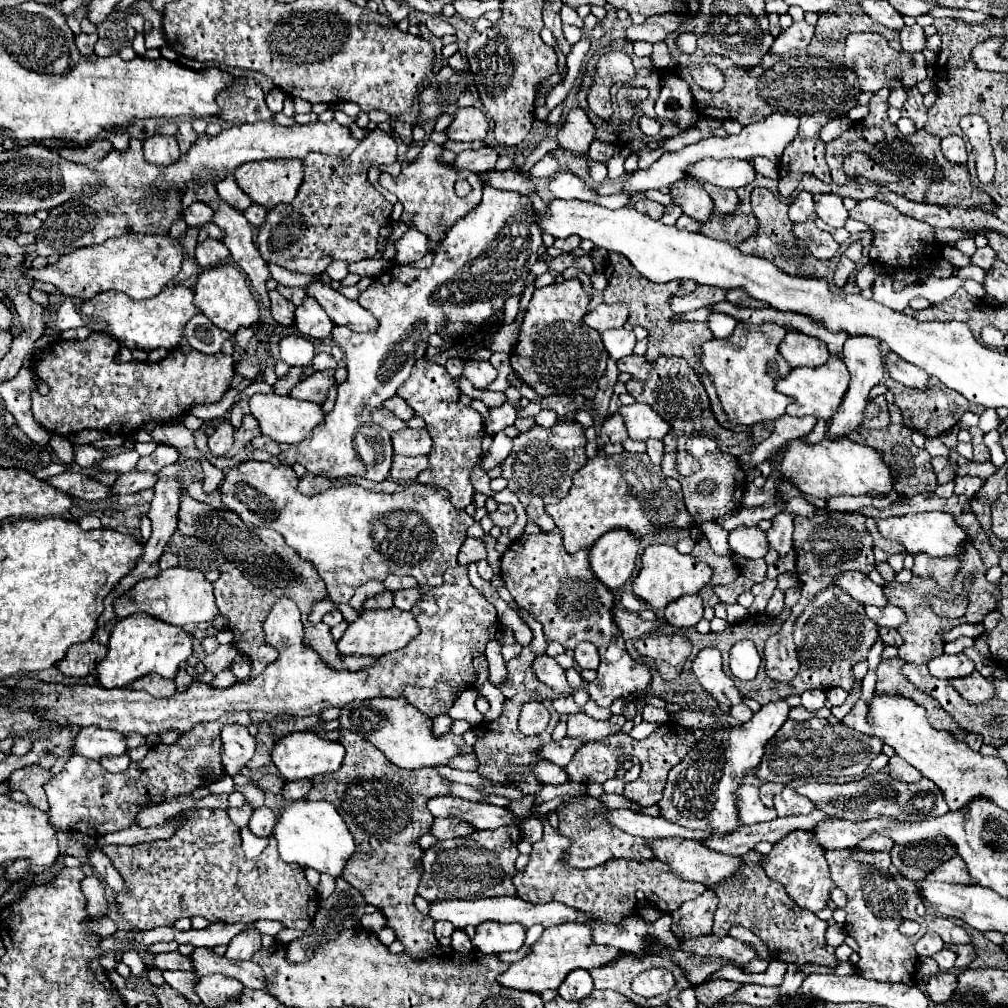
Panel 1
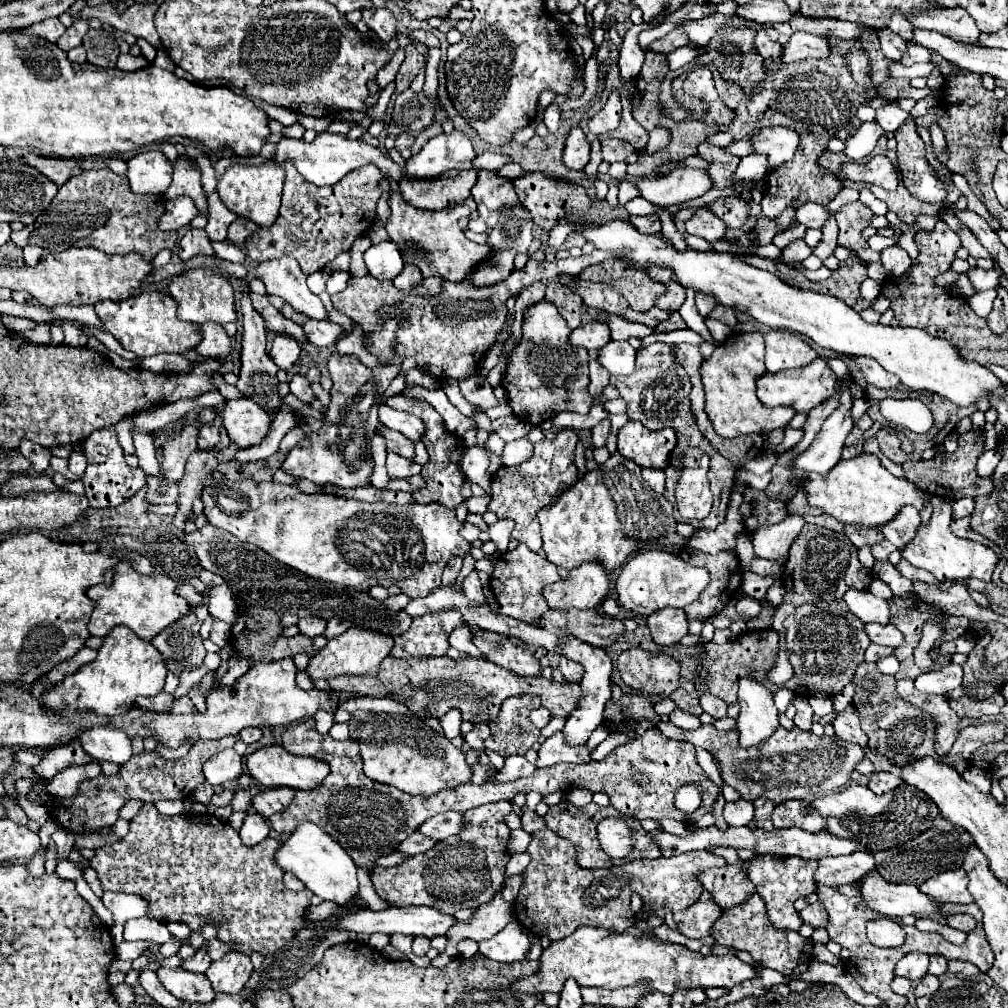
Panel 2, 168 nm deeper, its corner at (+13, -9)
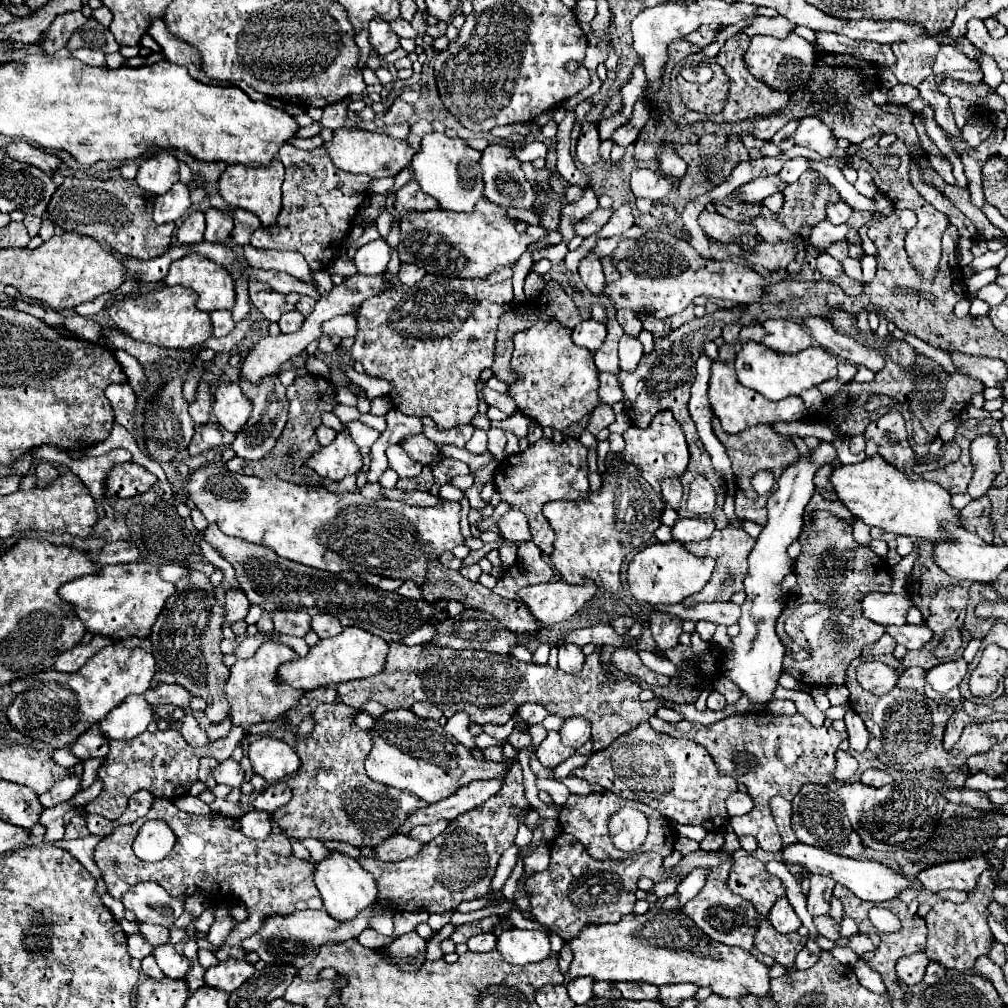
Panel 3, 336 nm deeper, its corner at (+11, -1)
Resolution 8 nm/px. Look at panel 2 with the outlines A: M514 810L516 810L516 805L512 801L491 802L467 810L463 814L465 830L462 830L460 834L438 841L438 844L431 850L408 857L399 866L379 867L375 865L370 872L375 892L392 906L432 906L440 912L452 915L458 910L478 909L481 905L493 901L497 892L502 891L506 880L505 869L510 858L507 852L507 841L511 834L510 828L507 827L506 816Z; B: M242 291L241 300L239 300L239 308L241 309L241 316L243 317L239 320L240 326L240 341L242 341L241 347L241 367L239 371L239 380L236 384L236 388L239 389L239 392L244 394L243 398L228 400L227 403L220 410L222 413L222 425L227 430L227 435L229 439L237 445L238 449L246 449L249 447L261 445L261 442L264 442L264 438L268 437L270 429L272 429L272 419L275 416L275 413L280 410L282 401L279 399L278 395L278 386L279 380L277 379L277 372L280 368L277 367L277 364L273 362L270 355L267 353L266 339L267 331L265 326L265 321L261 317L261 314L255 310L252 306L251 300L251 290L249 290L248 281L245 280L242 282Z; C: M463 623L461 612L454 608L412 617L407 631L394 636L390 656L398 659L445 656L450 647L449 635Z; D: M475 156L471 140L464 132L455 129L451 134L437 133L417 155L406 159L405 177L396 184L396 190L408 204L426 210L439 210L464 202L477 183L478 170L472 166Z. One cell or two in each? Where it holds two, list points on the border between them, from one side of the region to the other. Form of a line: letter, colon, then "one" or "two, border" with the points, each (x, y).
A: one
B: two, border (244, 397), (250, 397), (273, 417)
C: one
D: two, border (473, 167), (468, 169), (449, 169), (434, 177), (409, 178), (405, 176)

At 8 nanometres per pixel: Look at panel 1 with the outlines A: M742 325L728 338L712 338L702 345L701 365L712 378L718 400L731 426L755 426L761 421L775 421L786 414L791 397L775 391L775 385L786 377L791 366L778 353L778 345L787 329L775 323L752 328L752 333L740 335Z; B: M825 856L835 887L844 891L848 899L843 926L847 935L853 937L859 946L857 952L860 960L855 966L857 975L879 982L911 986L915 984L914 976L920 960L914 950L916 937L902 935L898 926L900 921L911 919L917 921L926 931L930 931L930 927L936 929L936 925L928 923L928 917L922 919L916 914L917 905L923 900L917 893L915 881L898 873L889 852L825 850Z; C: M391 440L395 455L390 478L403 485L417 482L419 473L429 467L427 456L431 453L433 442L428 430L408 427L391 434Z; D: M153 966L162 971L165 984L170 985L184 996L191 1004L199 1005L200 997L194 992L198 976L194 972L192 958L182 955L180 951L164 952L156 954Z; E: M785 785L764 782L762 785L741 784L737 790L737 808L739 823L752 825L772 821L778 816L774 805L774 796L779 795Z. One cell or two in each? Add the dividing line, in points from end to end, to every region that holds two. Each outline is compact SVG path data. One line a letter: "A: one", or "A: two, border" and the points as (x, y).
A: one
B: one
C: two, border (395, 455), (411, 456), (426, 456)
D: two, border (162, 971), (166, 969), (180, 969), (193, 972)
E: two, border (759, 788), (759, 798), (772, 808)

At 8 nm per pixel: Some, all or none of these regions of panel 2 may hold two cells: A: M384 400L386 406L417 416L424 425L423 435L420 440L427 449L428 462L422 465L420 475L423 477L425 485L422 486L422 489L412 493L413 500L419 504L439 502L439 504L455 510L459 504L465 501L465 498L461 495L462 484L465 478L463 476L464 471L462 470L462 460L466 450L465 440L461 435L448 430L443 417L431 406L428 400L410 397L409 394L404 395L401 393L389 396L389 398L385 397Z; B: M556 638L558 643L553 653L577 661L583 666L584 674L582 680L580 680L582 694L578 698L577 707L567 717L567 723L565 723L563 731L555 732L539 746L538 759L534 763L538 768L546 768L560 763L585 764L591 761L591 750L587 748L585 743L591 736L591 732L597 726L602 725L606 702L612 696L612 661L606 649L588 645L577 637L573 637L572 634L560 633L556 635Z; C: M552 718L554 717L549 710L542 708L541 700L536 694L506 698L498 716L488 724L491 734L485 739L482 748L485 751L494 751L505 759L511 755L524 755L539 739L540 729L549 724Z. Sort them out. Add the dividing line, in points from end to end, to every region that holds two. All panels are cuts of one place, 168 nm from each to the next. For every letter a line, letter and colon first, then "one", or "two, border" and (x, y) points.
A: one
B: two, border (563, 731), (564, 739), (568, 743), (574, 745), (581, 742), (584, 743)
C: two, border (541, 707), (537, 707), (528, 716), (539, 729)

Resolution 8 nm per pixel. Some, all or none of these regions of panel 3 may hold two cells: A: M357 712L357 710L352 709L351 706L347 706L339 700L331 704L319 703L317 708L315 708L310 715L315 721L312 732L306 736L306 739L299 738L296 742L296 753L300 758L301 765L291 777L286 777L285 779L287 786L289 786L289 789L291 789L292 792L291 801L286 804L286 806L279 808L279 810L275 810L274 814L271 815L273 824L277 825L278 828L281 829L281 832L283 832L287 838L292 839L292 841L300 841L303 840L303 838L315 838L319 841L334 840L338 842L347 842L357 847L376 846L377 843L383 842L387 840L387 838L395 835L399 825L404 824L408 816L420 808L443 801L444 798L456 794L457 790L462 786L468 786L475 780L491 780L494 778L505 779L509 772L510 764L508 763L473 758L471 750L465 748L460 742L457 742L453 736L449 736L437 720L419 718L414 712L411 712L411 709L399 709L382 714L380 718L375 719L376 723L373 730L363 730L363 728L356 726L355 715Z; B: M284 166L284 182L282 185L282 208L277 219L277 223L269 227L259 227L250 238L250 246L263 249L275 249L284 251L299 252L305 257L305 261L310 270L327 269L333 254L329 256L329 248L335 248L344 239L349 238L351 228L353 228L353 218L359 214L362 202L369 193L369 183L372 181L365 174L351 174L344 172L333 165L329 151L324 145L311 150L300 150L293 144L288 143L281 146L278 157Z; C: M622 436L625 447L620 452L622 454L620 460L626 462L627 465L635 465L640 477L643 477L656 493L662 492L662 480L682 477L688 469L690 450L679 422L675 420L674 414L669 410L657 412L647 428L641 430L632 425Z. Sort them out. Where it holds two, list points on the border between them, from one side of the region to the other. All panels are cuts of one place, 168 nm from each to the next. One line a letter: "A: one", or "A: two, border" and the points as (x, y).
A: two, border (370, 730), (373, 744), (364, 759), (365, 773), (380, 784), (414, 793), (427, 805)
B: one
C: one

